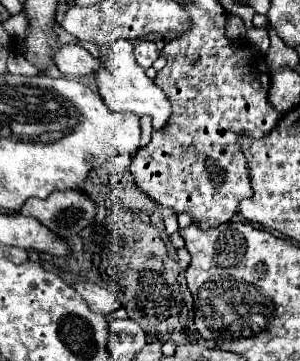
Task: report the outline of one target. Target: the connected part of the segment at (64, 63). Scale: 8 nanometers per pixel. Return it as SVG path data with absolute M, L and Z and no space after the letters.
M63 45L59 47L55 55L55 63L63 75L75 75L75 77L85 77L93 75L101 63L99 59L91 57L83 47L79 45Z

